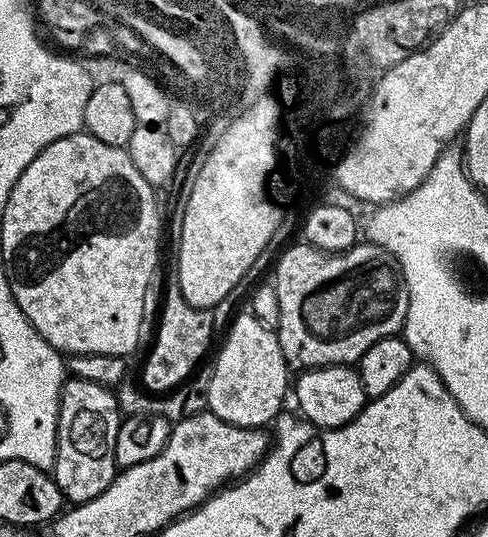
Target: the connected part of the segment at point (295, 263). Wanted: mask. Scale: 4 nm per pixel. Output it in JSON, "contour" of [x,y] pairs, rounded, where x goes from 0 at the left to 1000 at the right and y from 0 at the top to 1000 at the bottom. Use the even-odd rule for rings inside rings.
{"contour":[[[615,451],[596,462],[588,464],[576,477],[566,499],[564,518],[559,518],[559,531],[566,540],[566,553],[572,561],[572,600],[564,613],[568,620],[568,635],[578,648],[584,642],[584,626],[600,626],[600,618],[633,618],[633,611],[617,611],[613,600],[605,600],[609,592],[609,574],[617,555],[645,536],[650,529],[658,529],[662,521],[670,521],[682,510],[695,510],[699,503],[727,495],[744,484],[764,484],[764,480],[781,480],[781,469],[789,462],[779,453],[764,451],[764,454],[742,454],[742,451],[727,453],[721,462],[713,462],[703,471],[668,471],[656,464],[639,458],[631,451]]]}

